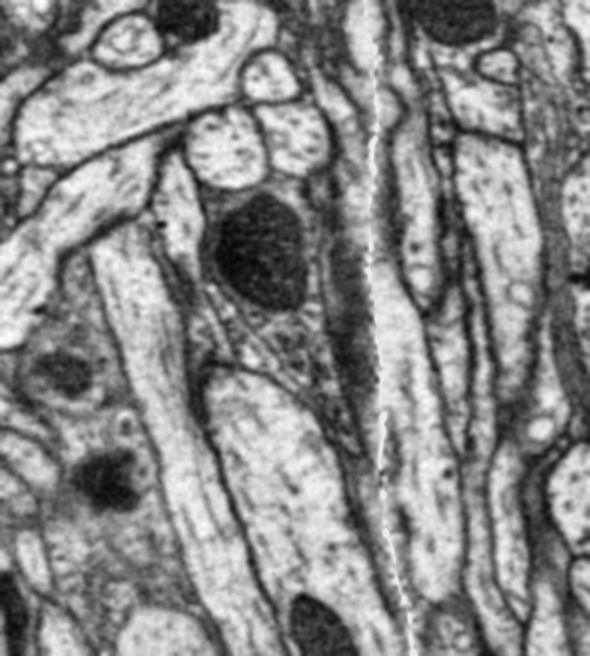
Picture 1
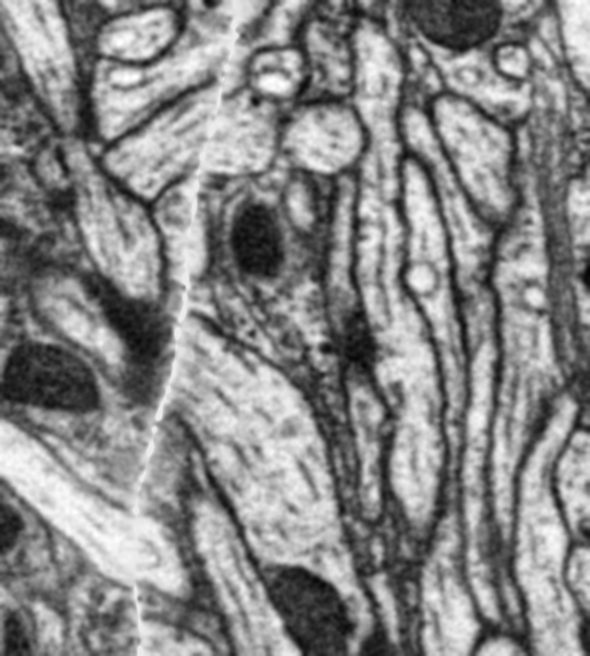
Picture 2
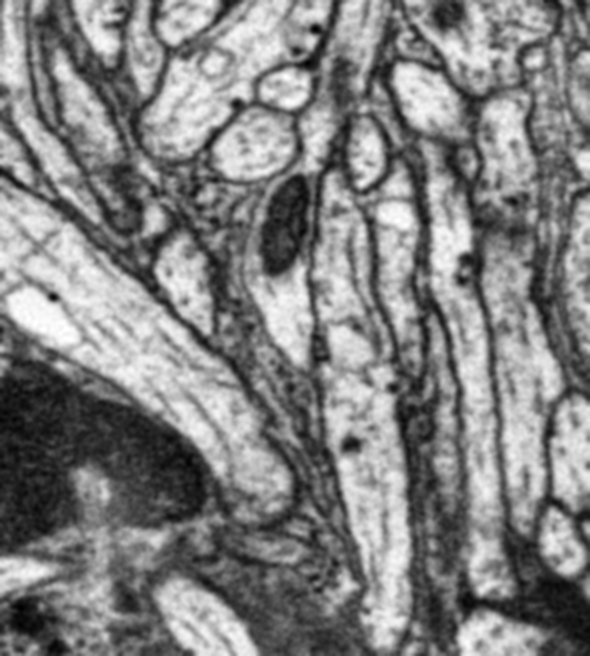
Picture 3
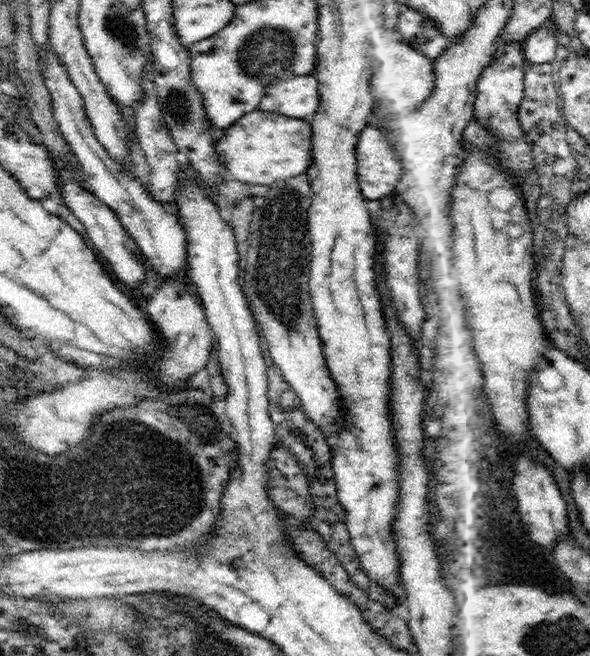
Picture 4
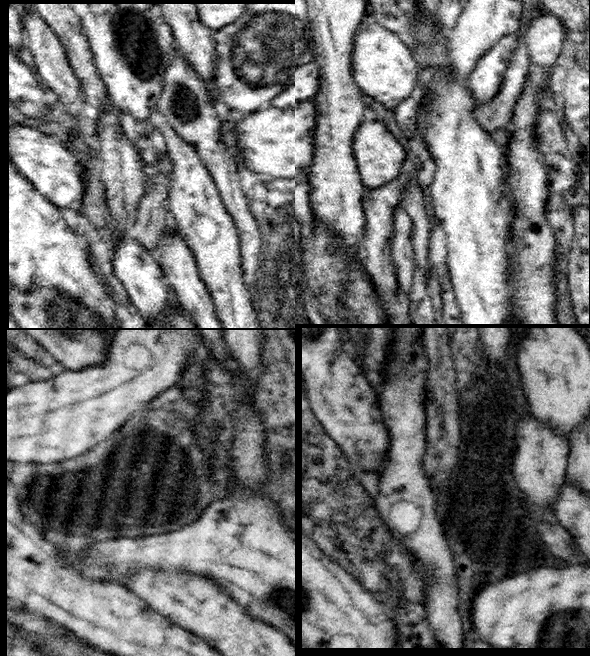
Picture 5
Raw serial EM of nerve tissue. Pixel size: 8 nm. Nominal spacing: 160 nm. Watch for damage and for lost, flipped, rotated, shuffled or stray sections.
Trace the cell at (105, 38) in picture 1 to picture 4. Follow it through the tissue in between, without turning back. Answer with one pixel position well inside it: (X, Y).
(200, 12)

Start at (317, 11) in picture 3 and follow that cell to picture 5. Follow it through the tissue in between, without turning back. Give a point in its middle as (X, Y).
(278, 42)

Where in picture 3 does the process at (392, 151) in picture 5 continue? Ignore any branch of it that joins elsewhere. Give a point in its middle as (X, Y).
(367, 156)

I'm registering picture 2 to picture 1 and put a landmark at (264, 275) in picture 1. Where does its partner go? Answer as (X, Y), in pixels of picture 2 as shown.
(265, 261)

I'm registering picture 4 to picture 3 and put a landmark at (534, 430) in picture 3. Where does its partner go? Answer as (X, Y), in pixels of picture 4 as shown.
(533, 423)

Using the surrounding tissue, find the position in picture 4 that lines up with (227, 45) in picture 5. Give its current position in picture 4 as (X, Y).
(219, 48)

